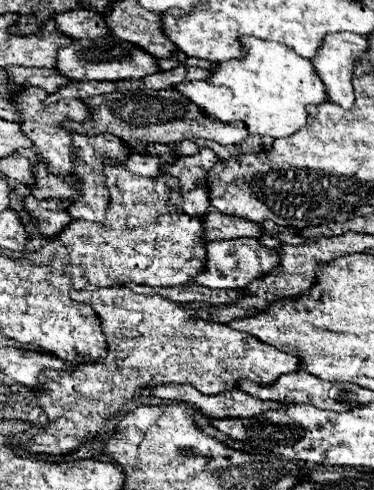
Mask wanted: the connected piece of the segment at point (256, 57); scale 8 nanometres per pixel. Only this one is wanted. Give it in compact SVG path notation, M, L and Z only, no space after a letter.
M240 36L242 46L242 58L218 62L214 70L210 70L210 76L206 80L184 80L176 86L172 86L176 92L186 96L192 104L196 104L204 116L210 120L222 120L222 122L242 122L250 134L260 136L272 136L272 138L284 138L296 132L296 128L302 128L306 124L306 106L308 104L322 104L326 102L324 96L324 84L320 84L320 78L312 72L312 64L308 64L306 58L296 56L290 48L284 48L282 44L258 40L252 36Z

